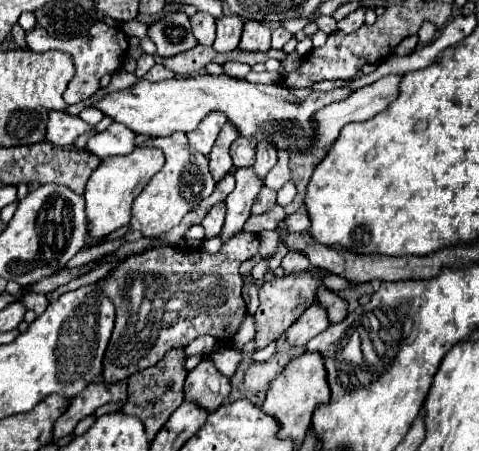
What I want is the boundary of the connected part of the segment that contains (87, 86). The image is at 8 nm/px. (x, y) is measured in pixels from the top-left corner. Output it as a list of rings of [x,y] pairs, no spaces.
[[[98,21],[96,25],[92,25],[88,29],[86,35],[76,37],[76,39],[70,39],[70,41],[54,39],[54,37],[50,37],[46,33],[46,29],[36,27],[34,31],[26,33],[26,43],[28,43],[28,47],[32,51],[50,51],[50,49],[56,49],[56,51],[64,51],[64,53],[70,53],[72,55],[72,61],[74,61],[74,67],[76,67],[76,75],[70,81],[68,89],[64,91],[64,99],[70,105],[92,97],[100,89],[100,79],[104,75],[116,73],[122,67],[124,55],[126,55],[126,49],[128,49],[128,37],[124,35],[124,31],[118,29],[118,27],[110,27],[104,21]]]

